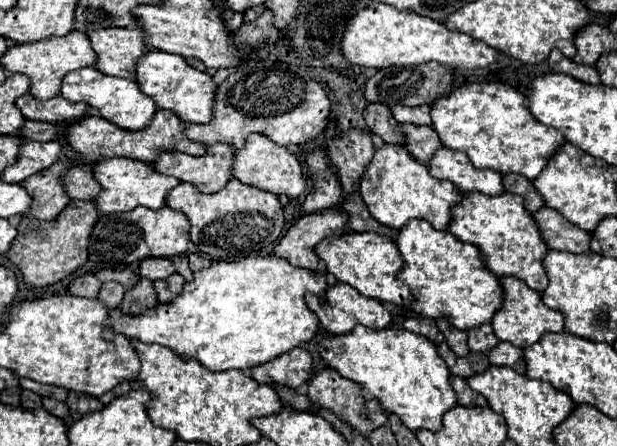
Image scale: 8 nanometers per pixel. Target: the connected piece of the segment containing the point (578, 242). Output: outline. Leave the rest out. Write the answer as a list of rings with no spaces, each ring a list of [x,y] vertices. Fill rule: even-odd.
[[[543,207],[541,211],[533,213],[535,221],[543,229],[543,239],[549,245],[549,249],[557,251],[569,251],[569,253],[591,253],[591,233],[583,231],[581,227],[575,227],[573,223],[567,223],[559,211],[551,211],[549,207]]]

